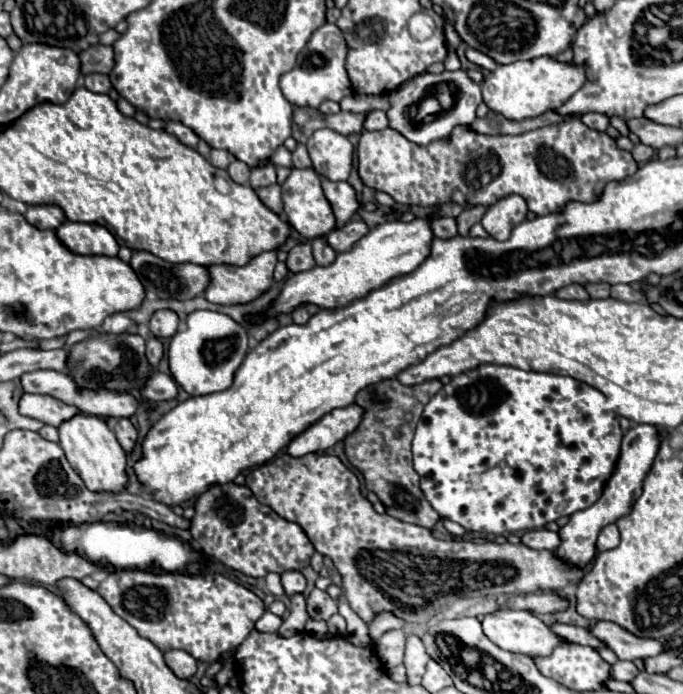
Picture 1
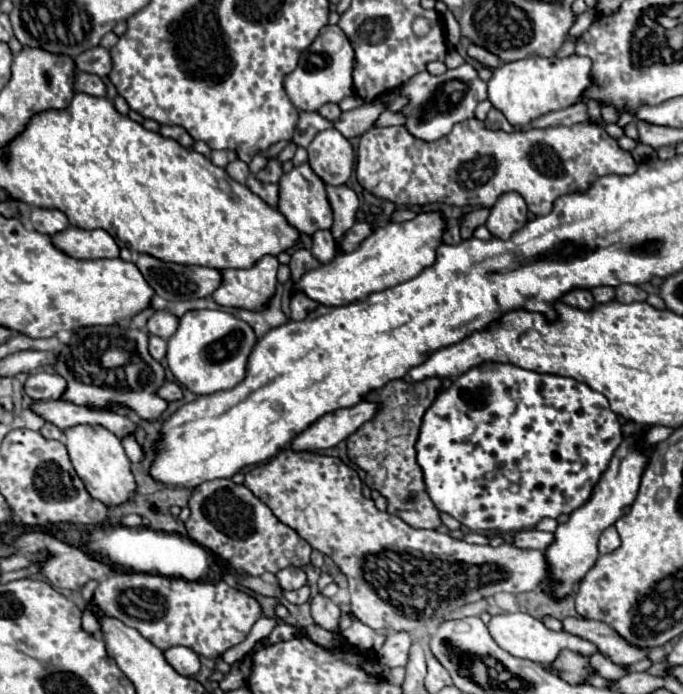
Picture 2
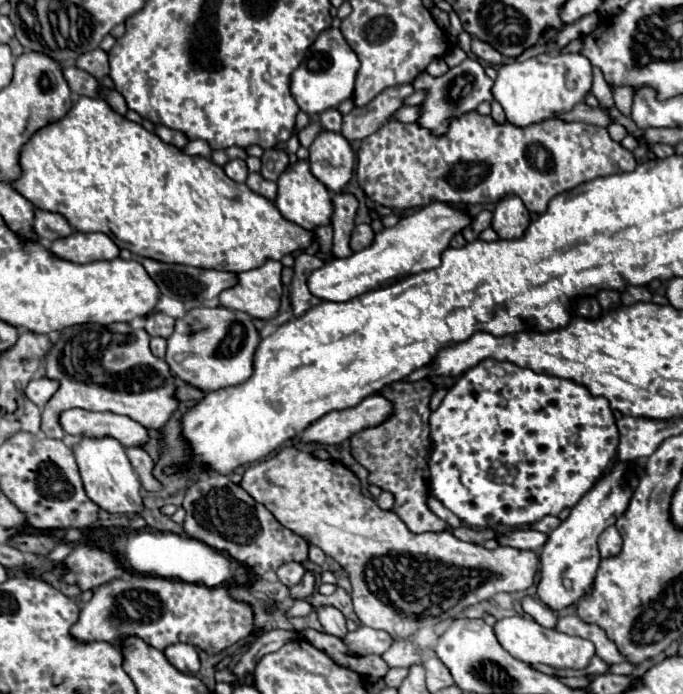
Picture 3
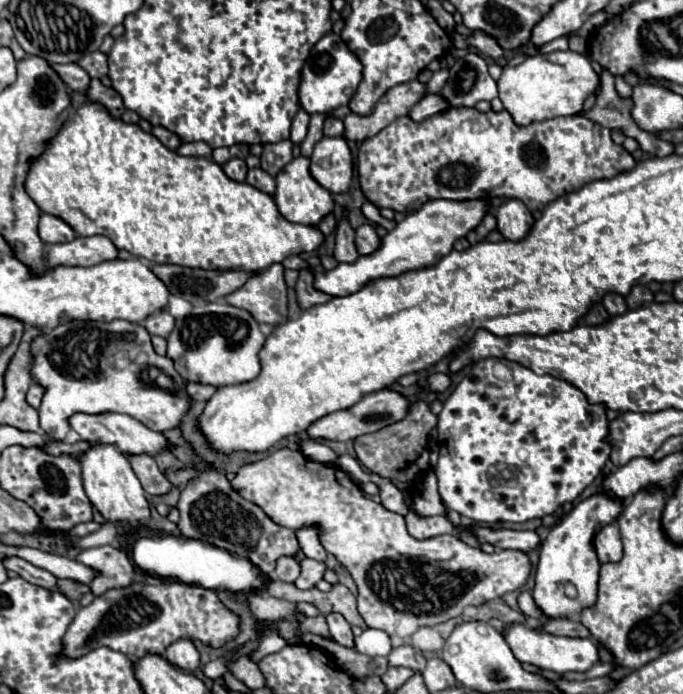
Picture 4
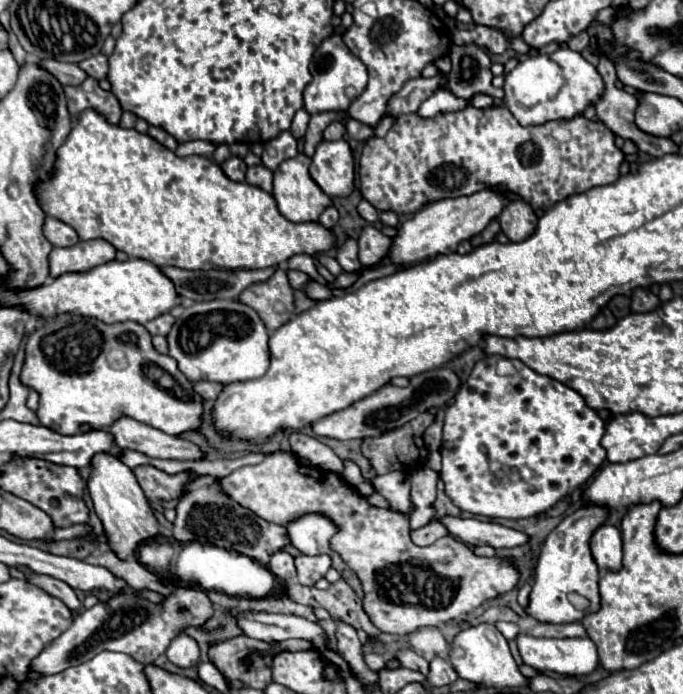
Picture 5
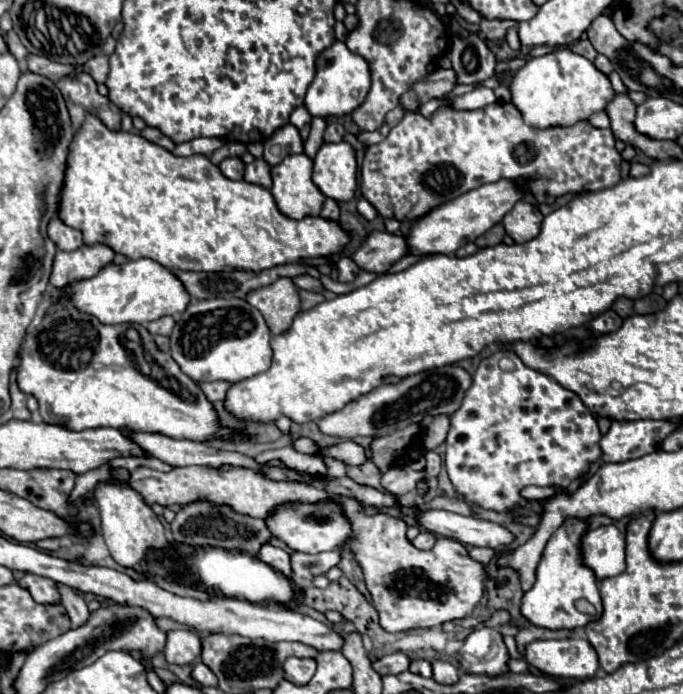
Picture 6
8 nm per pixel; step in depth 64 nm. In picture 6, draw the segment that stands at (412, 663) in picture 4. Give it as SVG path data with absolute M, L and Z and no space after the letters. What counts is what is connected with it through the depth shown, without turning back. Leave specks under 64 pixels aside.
M412 656L410 672L414 672L414 674L422 674L422 676L430 678L430 676L432 676L432 666L430 666L430 662L428 662L428 660L418 658L418 656Z

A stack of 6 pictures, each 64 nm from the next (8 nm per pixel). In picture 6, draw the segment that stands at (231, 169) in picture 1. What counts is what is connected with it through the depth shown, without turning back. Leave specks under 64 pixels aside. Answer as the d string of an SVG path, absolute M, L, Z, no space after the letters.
M226 158L226 160L222 160L222 164L220 164L220 170L222 170L222 174L226 176L226 178L230 178L230 180L242 180L242 176L244 176L244 162L240 160L240 158Z

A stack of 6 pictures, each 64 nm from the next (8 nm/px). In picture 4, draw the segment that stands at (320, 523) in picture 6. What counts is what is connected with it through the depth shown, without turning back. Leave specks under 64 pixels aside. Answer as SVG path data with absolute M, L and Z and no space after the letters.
M300 528L300 530L296 530L296 536L298 536L302 552L308 558L318 560L318 562L326 560L326 550L322 548L322 544L318 540L318 530L316 528Z

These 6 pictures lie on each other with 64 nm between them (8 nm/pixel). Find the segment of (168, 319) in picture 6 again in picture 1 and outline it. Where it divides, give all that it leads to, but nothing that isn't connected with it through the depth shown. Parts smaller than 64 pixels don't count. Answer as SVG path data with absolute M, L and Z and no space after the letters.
M156 310L150 318L150 330L158 338L170 338L176 334L178 328L178 316L174 310Z

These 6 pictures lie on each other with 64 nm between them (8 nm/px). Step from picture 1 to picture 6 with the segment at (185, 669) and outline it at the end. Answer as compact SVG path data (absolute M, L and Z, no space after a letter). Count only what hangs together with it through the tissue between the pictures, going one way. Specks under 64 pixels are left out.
M174 630L168 632L168 642L164 648L164 656L170 664L192 664L202 652L200 638L188 630Z

